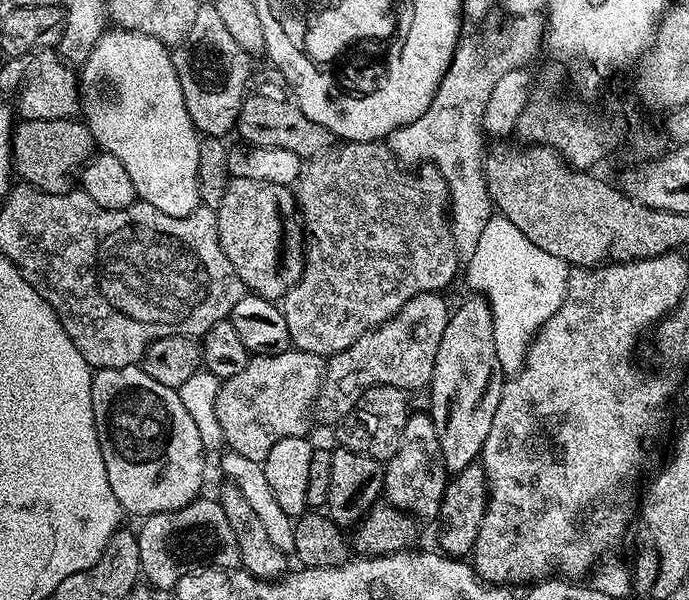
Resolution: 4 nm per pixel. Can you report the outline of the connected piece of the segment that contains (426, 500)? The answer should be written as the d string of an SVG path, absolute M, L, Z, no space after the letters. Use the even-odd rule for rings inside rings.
M424 410L413 411L406 422L406 430L402 430L398 451L384 464L383 499L417 521L435 521L440 515L440 503L449 479L450 473L442 462L442 446L438 446L438 430L434 430L431 415Z

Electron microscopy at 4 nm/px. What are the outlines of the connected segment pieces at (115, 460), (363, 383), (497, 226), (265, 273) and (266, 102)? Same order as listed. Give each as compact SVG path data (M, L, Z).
M131 364L125 368L98 368L92 373L92 405L94 406L94 422L98 430L98 442L102 450L102 462L106 462L106 478L110 478L110 490L114 490L114 498L118 498L121 509L125 513L133 512L139 518L147 518L159 512L178 510L186 506L191 500L201 495L200 487L204 484L204 458L206 451L202 437L198 434L198 426L194 418L190 416L190 410L182 404L177 389L170 386L162 386L162 382L154 382L150 374L146 374L143 367Z
M423 292L398 314L391 316L384 324L379 324L372 332L362 334L358 342L346 346L338 354L327 357L324 382L320 397L316 399L315 415L324 424L335 425L344 420L367 388L375 384L385 384L405 390L427 389L434 370L434 354L438 354L438 342L450 315L450 304L443 300L440 292Z
M494 214L474 246L474 254L466 261L468 284L473 293L487 300L494 318L494 350L506 374L515 374L524 367L524 356L537 330L562 306L568 289L569 265L546 254L514 222Z
M233 176L226 186L226 194L222 194L222 202L214 211L216 237L220 240L226 258L230 258L230 266L234 266L238 278L242 278L245 289L263 300L283 301L285 294L300 281L304 273L302 249L306 244L306 233L298 219L295 191L289 185Z
M275 79L268 80L251 89L245 95L238 121L239 138L245 145L254 147L276 147L288 150L301 158L319 156L326 148L333 147L334 137L326 126L318 126L318 122L310 122L306 114L302 114L302 106L296 101L291 88Z

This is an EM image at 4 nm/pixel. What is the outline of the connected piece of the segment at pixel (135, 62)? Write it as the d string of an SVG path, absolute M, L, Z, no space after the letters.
M105 31L94 46L94 50L89 54L88 61L79 69L78 83L83 123L87 124L93 141L103 151L110 153L114 158L118 158L118 162L122 162L122 166L126 166L126 174L130 174L130 182L134 182L137 197L143 203L154 206L154 210L162 210L162 214L170 214L174 218L182 218L193 212L195 208L201 207L200 191L198 190L198 154L200 153L202 136L201 133L197 132L194 122L186 110L186 102L182 98L182 82L178 82L176 68L172 65L172 52L169 45L158 42L158 38L154 38L150 34L142 34L141 32Z

